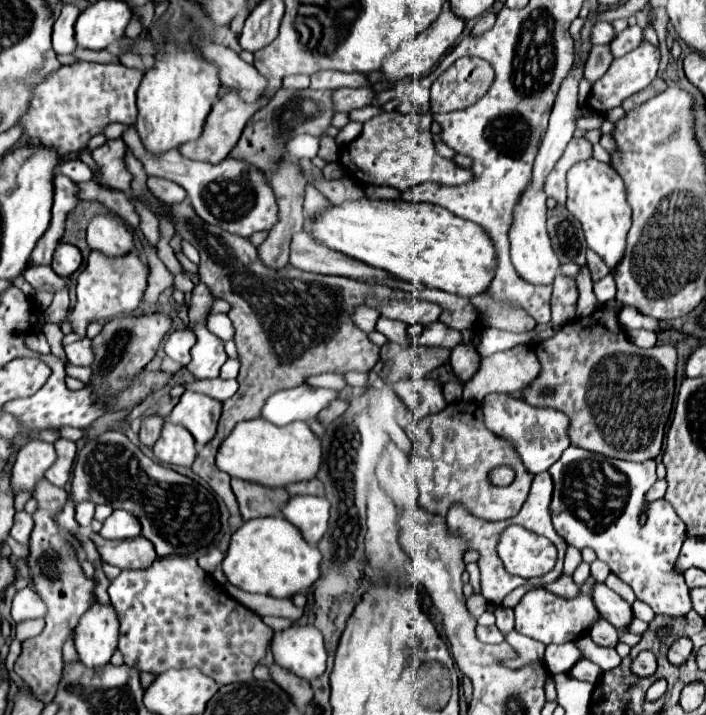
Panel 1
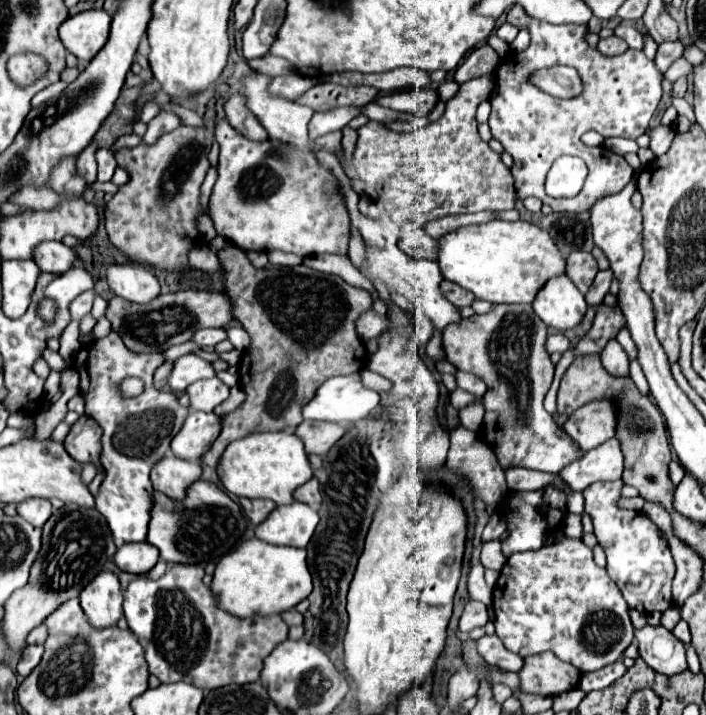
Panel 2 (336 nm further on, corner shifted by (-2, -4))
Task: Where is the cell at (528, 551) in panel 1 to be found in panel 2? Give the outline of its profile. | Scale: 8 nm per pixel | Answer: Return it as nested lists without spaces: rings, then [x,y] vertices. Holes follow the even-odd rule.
[[[564,537],[560,543],[546,545],[538,551],[512,553],[500,571],[494,587],[496,635],[506,649],[520,657],[552,651],[558,659],[574,665],[580,671],[602,669],[622,657],[622,651],[634,639],[634,627],[628,617],[628,603],[618,591],[616,583],[608,577],[606,569],[598,567],[592,551],[580,541]]]

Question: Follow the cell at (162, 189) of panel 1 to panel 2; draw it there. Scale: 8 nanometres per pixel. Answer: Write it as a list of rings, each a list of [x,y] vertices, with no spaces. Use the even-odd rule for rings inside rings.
[[[160,111],[160,113],[148,123],[148,131],[146,131],[146,135],[142,137],[142,141],[144,141],[146,145],[152,145],[152,143],[158,141],[164,133],[174,131],[174,129],[180,127],[180,125],[182,125],[182,121],[180,121],[174,113],[170,113],[170,111]]]

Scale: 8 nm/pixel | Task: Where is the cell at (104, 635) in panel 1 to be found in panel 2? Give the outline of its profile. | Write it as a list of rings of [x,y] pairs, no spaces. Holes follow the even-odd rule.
[[[106,571],[96,575],[80,595],[82,611],[94,629],[116,627],[118,619],[124,615],[122,601],[124,599],[118,577]]]

